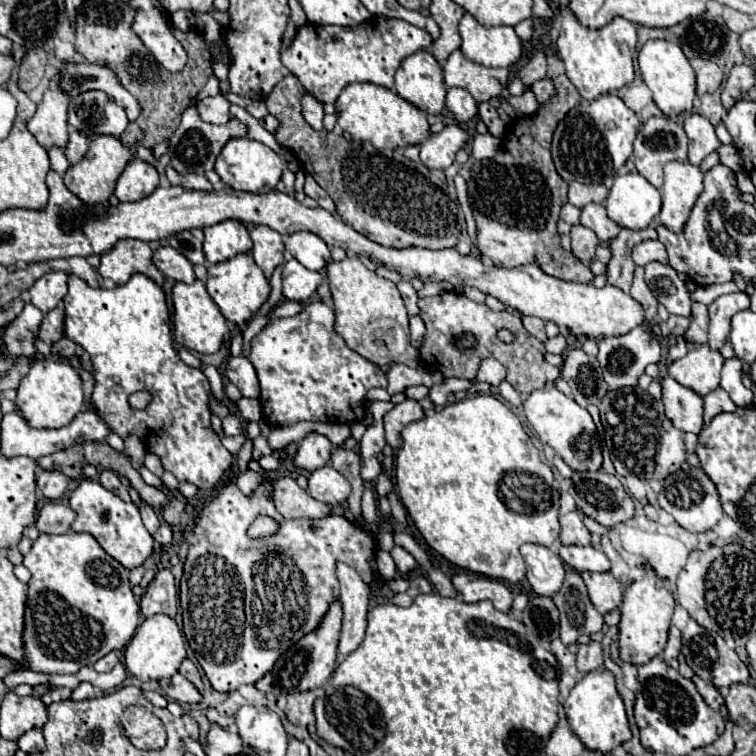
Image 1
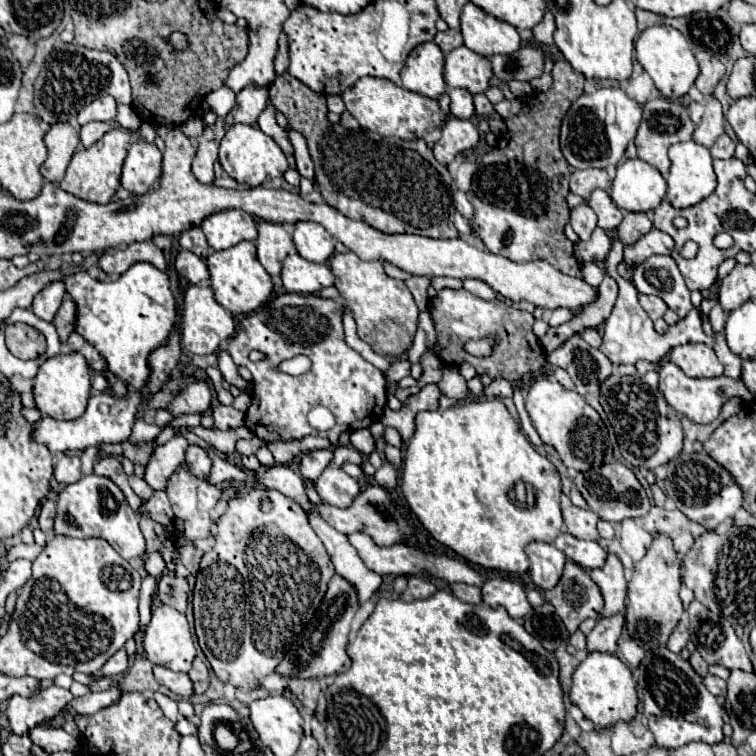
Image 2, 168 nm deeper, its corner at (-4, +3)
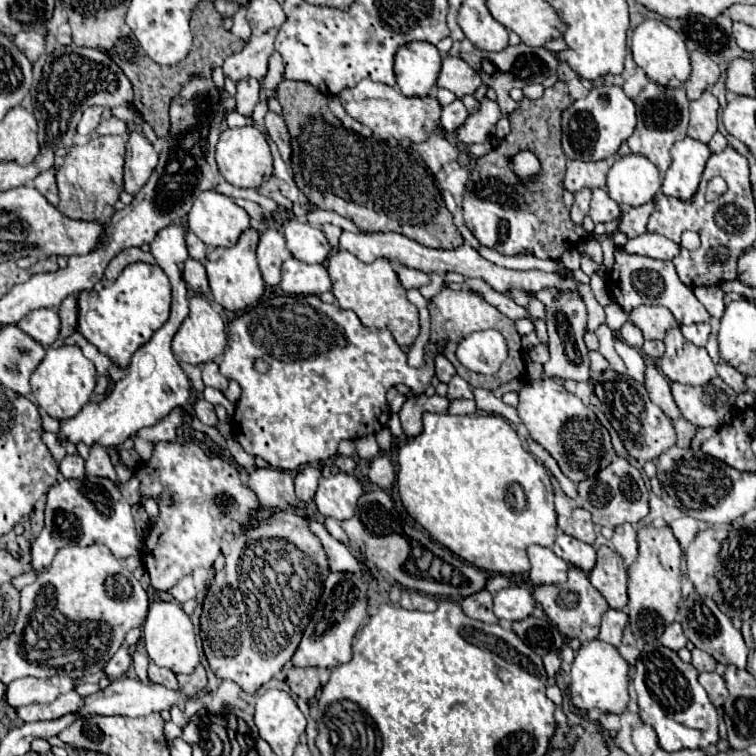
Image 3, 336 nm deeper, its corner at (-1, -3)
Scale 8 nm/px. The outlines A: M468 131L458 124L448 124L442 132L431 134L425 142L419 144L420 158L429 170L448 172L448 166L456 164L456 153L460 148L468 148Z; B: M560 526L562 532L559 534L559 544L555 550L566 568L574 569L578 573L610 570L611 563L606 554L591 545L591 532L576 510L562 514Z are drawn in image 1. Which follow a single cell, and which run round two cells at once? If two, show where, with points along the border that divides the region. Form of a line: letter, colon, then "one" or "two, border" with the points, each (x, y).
A: one
B: two, border (559, 543), (575, 545), (590, 545)

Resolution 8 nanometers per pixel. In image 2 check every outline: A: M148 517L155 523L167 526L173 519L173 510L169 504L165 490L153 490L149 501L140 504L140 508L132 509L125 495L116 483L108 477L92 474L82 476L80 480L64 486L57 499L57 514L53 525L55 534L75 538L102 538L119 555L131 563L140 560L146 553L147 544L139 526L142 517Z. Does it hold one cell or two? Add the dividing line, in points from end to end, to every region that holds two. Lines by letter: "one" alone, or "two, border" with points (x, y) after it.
A: one

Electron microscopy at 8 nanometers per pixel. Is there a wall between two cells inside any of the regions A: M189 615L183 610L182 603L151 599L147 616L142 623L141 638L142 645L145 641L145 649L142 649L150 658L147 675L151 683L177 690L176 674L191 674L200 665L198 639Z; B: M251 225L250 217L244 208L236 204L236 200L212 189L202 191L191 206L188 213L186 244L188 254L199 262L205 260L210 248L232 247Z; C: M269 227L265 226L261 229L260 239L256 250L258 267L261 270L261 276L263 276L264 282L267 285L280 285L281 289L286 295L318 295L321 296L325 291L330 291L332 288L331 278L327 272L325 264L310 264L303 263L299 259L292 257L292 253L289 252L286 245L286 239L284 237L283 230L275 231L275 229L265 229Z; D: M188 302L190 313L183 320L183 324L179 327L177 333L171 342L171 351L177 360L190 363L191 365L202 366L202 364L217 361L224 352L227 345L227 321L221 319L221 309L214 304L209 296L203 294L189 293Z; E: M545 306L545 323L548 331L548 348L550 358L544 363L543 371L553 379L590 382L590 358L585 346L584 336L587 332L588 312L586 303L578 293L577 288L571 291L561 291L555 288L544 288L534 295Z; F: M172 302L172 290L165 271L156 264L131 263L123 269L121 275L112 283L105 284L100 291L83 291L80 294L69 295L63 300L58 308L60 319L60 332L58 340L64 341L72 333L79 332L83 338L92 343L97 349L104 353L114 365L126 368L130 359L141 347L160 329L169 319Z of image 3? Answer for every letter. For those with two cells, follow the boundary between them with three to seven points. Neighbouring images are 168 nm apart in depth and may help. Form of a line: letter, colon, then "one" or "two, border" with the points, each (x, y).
A: two, border (150, 660), (159, 666), (170, 668), (176, 673)
B: two, border (187, 230), (191, 230), (209, 248)
C: two, border (292, 257), (287, 258), (280, 265), (280, 284)
D: one
E: one
F: two, border (78, 294), (77, 313), (76, 331)

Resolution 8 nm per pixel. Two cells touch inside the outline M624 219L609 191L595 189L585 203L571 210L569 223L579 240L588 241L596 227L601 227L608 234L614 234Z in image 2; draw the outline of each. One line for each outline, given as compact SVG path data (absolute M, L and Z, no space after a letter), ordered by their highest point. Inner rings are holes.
M595 189L586 202L594 210L597 218L597 227L601 227L608 234L614 234L618 225L624 219L624 213L616 207L609 191Z
M585 201L579 207L571 210L569 223L579 240L588 241L592 238L592 233L597 227L597 218L594 210Z

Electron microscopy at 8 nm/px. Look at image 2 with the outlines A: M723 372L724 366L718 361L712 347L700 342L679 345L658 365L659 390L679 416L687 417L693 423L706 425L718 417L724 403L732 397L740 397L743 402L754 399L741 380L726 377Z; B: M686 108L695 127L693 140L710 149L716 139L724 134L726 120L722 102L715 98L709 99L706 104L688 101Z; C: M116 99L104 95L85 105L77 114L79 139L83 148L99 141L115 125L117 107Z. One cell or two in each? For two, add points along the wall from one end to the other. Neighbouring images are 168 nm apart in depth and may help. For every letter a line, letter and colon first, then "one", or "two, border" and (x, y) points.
A: two, border (667, 359), (675, 363), (688, 376), (700, 378), (722, 374)
B: one
C: two, border (113, 125), (110, 122), (91, 121), (78, 126)

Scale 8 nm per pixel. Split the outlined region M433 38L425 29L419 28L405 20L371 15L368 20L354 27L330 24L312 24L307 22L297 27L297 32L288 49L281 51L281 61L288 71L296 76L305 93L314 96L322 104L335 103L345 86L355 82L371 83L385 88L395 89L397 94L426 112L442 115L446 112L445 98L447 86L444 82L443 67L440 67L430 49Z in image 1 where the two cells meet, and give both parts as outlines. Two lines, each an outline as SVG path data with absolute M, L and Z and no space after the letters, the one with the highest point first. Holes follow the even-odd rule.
M371 15L368 20L354 27L330 24L312 24L307 22L297 27L297 32L288 49L281 51L281 61L288 71L296 76L305 93L314 96L322 104L335 103L345 86L355 82L371 83L385 88L395 89L395 72L402 60L419 52L431 49L433 38L425 29L419 28L405 20Z
M429 49L419 50L402 60L395 72L395 92L429 117L446 112L443 67Z

